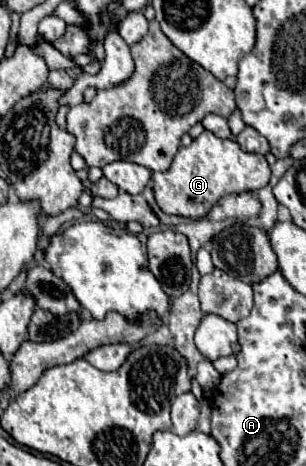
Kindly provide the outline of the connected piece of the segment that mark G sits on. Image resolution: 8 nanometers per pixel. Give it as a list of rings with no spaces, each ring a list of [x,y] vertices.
[[[203,131],[197,139],[193,139],[193,143],[189,147],[181,147],[171,163],[171,167],[163,173],[153,173],[153,193],[155,193],[155,201],[161,207],[163,213],[167,215],[183,215],[183,217],[191,217],[191,219],[199,219],[205,213],[211,211],[211,207],[217,203],[217,199],[221,199],[227,193],[243,193],[247,189],[261,189],[269,183],[271,179],[271,169],[269,163],[263,155],[259,153],[247,153],[239,147],[237,141],[231,139],[219,139],[215,137],[211,131]]]

